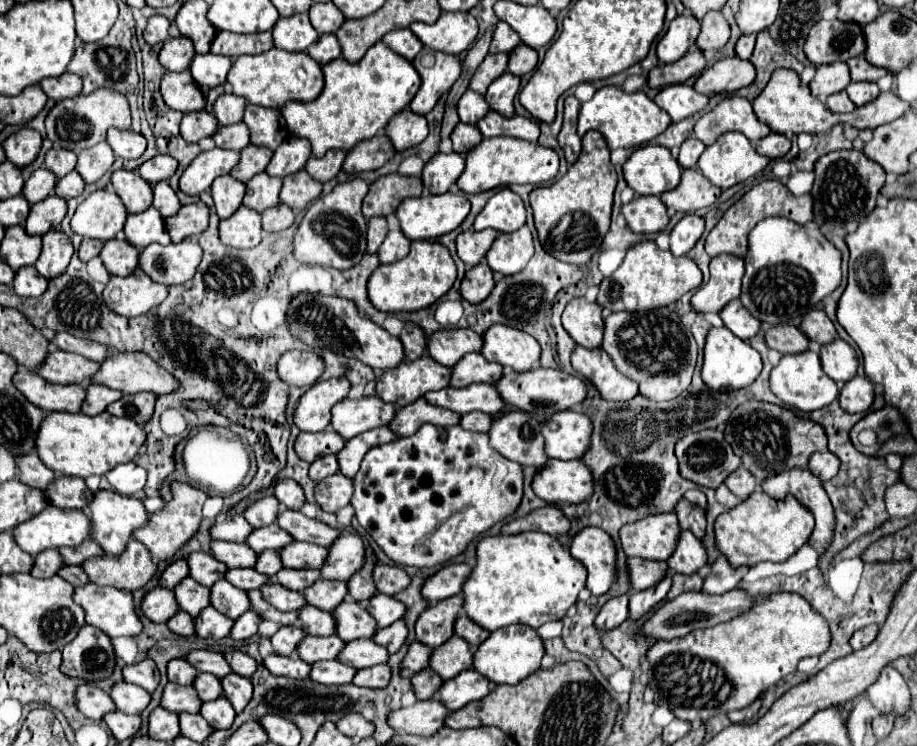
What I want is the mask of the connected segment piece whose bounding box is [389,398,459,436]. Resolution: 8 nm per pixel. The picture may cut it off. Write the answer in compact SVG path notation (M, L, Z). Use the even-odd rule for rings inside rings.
M419 398L417 402L399 408L395 420L389 424L389 428L397 436L411 436L415 434L423 424L435 424L435 426L457 426L459 414L429 404L425 398Z

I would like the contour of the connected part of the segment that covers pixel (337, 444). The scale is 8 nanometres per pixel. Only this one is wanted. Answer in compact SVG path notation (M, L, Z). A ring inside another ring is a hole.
M331 428L323 430L323 432L317 432L317 434L301 432L297 436L297 442L295 442L295 452L299 454L301 460L311 464L319 456L341 452L343 444L345 444L345 440L335 430L331 430Z

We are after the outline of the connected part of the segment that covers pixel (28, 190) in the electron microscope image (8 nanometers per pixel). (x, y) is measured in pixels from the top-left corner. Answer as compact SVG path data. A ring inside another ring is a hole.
M39 168L39 170L35 170L35 172L29 176L29 180L25 182L23 196L27 198L27 202L35 204L35 202L47 198L47 196L53 192L55 184L57 184L55 174L49 172L49 170L45 170L45 168Z

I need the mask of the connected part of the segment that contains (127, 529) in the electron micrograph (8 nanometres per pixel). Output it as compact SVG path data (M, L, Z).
M97 490L93 502L87 506L87 510L89 510L91 522L93 522L93 540L99 542L101 548L109 556L123 554L133 532L143 528L143 524L147 524L147 520L149 520L149 512L145 510L145 506L139 498L123 496L123 494L111 492L111 490Z

